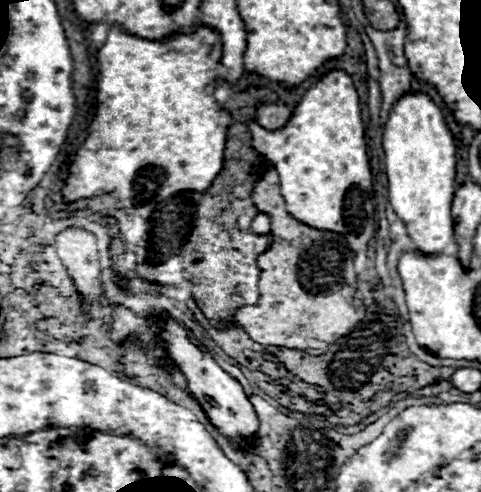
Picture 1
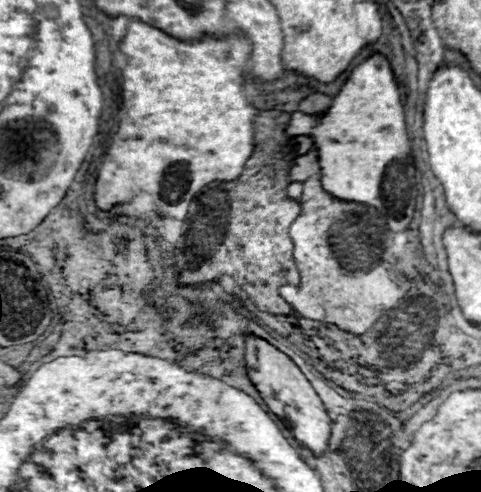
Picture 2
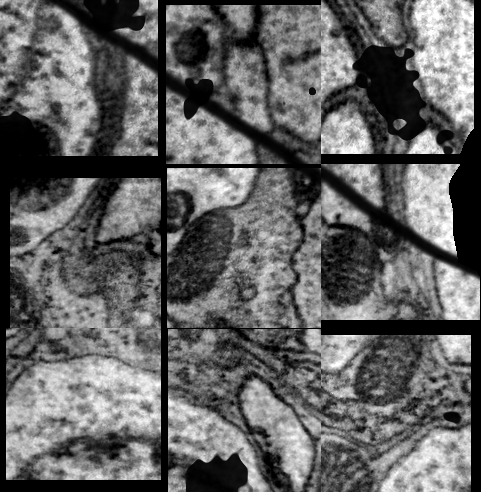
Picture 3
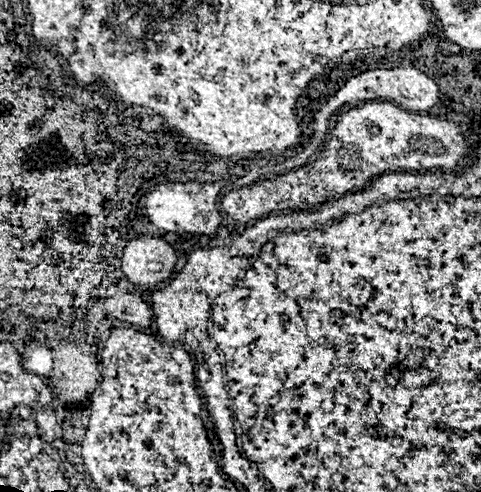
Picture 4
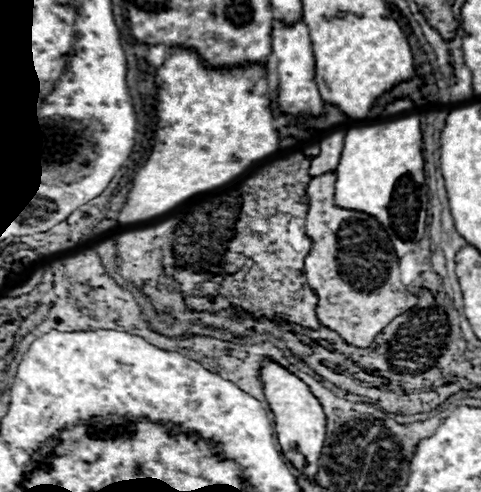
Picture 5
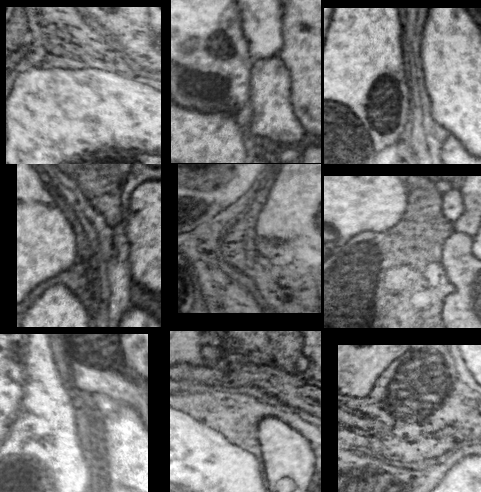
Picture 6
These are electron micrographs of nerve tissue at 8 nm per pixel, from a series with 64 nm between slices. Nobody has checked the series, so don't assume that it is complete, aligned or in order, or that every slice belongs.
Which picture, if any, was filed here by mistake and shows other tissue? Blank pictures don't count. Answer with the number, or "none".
4

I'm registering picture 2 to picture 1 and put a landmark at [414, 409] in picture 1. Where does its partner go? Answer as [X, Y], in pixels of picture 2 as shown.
[461, 384]

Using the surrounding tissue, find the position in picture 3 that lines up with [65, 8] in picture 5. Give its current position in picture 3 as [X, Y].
[30, 9]

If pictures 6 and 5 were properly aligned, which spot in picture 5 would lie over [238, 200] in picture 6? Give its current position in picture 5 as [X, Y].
[97, 199]

